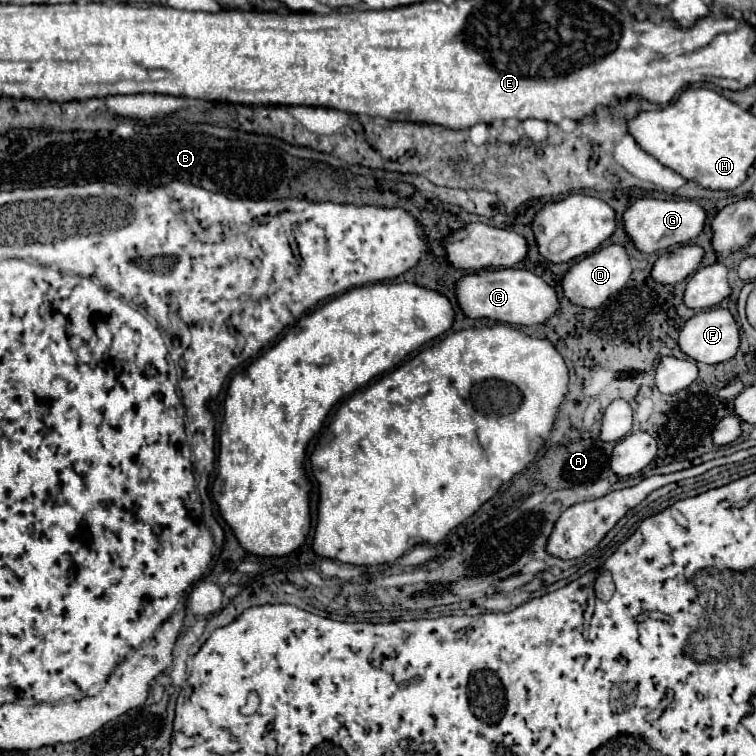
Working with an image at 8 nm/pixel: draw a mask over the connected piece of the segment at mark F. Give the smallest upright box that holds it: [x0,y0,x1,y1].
[678,308,740,364]

